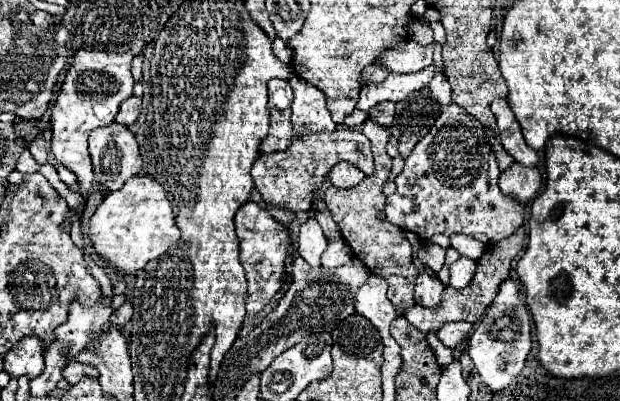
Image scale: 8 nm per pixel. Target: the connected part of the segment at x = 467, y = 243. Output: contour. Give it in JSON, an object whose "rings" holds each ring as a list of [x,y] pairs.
{"rings":[[[453,234],[451,238],[451,246],[461,254],[461,256],[467,256],[471,260],[479,260],[481,254],[485,252],[485,244],[481,244],[479,240],[473,240],[465,234]]]}

